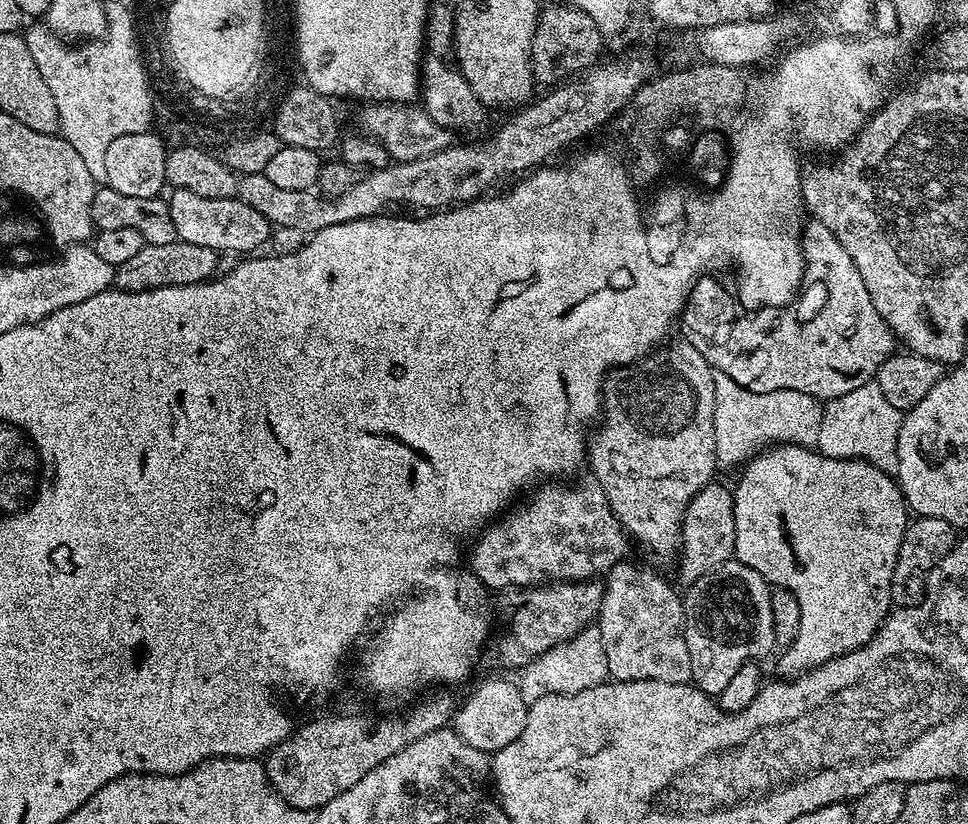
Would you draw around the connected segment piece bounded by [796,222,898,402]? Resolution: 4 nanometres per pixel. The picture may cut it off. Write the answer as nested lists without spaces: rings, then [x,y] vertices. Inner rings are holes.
[[[816,223],[813,228],[808,228],[808,285],[804,287],[804,296],[808,294],[810,286],[822,282],[828,294],[840,296],[840,288],[844,288],[844,296],[848,298],[850,312],[856,312],[856,328],[850,328],[852,340],[840,340],[838,346],[830,342],[818,344],[808,340],[808,372],[796,372],[796,390],[802,394],[810,394],[814,399],[827,402],[839,396],[848,394],[863,383],[871,381],[876,371],[886,362],[886,358],[894,355],[898,348],[898,341],[888,328],[888,323],[880,317],[878,310],[874,310],[874,302],[866,284],[862,282],[862,274],[858,274],[858,266],[842,250],[838,238],[826,226]]]

